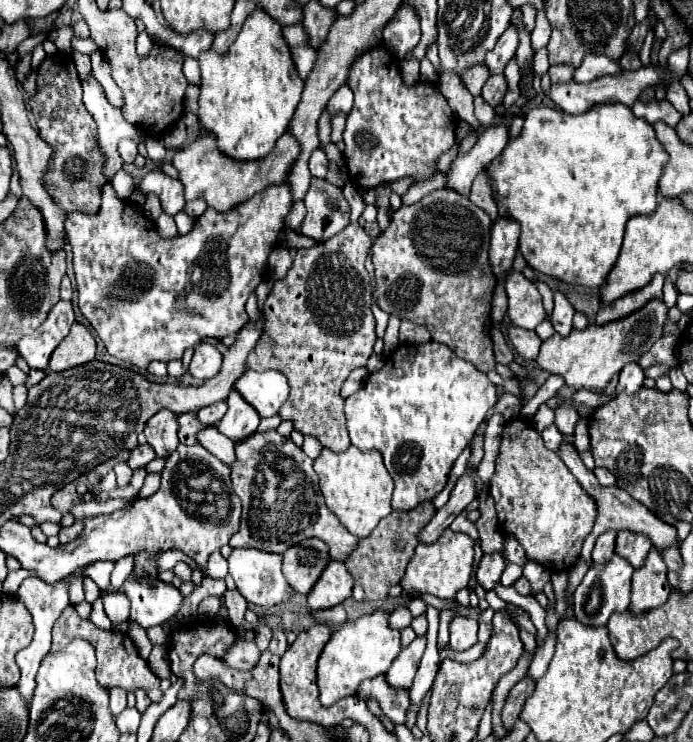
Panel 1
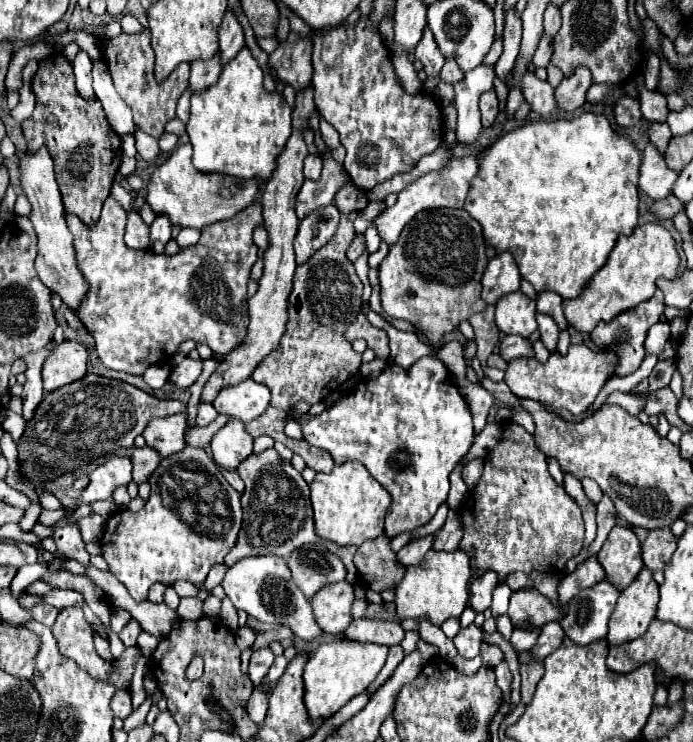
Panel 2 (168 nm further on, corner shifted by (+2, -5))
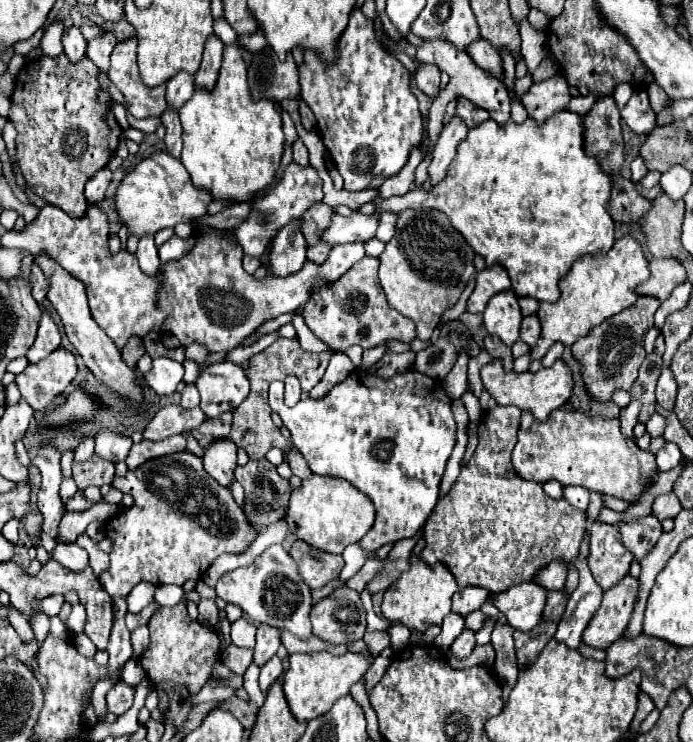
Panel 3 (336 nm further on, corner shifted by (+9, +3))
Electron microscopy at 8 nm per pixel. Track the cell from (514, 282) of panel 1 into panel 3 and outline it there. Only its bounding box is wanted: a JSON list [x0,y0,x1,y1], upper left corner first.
[484,290,522,346]

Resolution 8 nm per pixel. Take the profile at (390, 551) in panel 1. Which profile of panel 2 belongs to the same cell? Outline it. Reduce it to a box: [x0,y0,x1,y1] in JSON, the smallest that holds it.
[355,534,405,592]

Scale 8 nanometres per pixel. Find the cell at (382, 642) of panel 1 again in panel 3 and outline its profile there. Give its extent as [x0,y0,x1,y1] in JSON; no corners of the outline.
[284,652,372,720]

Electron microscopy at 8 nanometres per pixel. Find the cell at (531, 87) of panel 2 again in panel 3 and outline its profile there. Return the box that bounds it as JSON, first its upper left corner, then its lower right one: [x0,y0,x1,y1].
[466,40,506,80]

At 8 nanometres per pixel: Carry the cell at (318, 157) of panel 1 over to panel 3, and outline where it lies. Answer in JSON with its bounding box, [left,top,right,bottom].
[292,140,310,166]

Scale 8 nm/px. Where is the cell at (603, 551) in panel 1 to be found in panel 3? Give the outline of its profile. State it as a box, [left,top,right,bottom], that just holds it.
[494,582,548,632]

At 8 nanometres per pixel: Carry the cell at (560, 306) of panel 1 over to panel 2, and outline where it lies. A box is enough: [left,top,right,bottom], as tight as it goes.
[537,312,559,352]

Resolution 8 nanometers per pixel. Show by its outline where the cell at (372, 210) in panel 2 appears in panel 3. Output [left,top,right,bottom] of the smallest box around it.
[372,110,614,302]

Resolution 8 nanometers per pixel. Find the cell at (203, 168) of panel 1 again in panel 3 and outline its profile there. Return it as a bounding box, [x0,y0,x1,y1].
[116,152,212,236]

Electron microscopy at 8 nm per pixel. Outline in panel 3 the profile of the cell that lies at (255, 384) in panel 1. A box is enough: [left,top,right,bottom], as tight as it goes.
[194,362,250,418]

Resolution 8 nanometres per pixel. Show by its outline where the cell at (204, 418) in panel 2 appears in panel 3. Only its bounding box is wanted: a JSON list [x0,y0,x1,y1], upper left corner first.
[180,384,200,408]

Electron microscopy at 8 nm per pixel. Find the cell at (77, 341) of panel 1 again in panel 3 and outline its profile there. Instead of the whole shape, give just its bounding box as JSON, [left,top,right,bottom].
[16,348,76,412]

